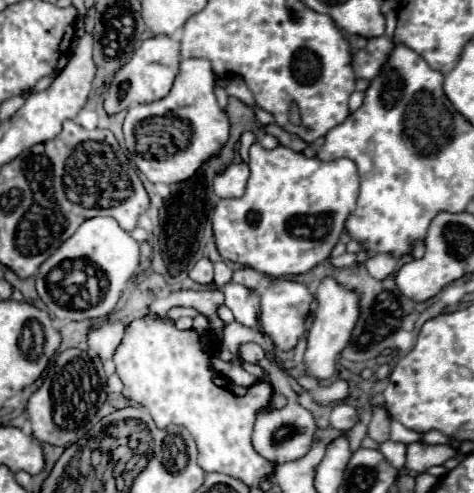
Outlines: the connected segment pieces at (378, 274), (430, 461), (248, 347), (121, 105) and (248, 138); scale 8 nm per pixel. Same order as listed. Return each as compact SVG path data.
M378 254L365 263L370 272L374 272L376 279L385 279L389 275L394 275L396 272L395 258L390 254Z
M409 443L407 445L407 463L409 471L421 473L433 465L443 465L455 455L455 449L449 445L427 445L427 443Z
M245 343L245 345L241 345L241 357L247 363L257 363L259 359L265 357L265 353L263 353L263 349L257 343Z
M155 35L151 39L145 39L141 47L135 51L131 61L117 71L113 83L109 85L109 95L105 99L105 109L107 113L117 113L123 111L135 103L149 103L163 99L173 85L173 79L179 71L181 55L179 55L179 41L169 35Z
M243 133L243 135L239 137L239 155L241 155L241 159L243 159L245 163L249 161L247 151L249 151L251 143L255 143L255 135L253 135L253 133Z

